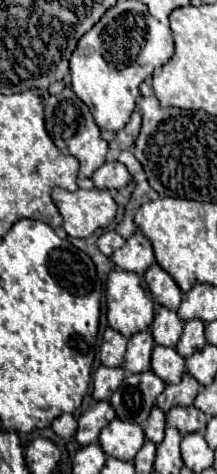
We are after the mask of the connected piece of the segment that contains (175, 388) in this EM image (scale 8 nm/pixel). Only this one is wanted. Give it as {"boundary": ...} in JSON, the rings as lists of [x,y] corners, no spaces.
{"boundary":[[[184,373],[182,381],[178,385],[166,385],[166,389],[164,389],[164,397],[166,397],[164,409],[170,409],[174,405],[182,405],[182,407],[192,405],[198,391],[200,391],[200,383],[194,377],[190,377],[190,373]]]}

